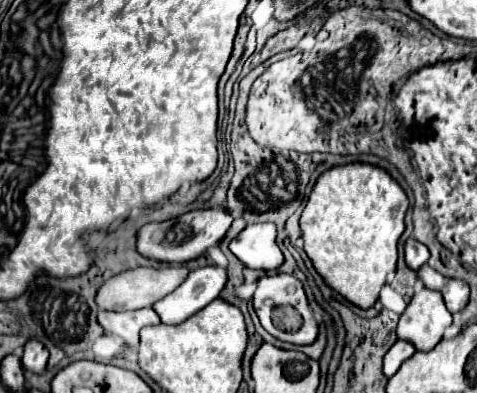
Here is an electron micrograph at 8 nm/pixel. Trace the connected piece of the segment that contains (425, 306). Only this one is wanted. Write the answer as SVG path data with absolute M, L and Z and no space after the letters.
M420 289L400 317L396 337L412 343L418 351L430 351L440 343L444 329L450 323L452 315L444 305L442 295Z

